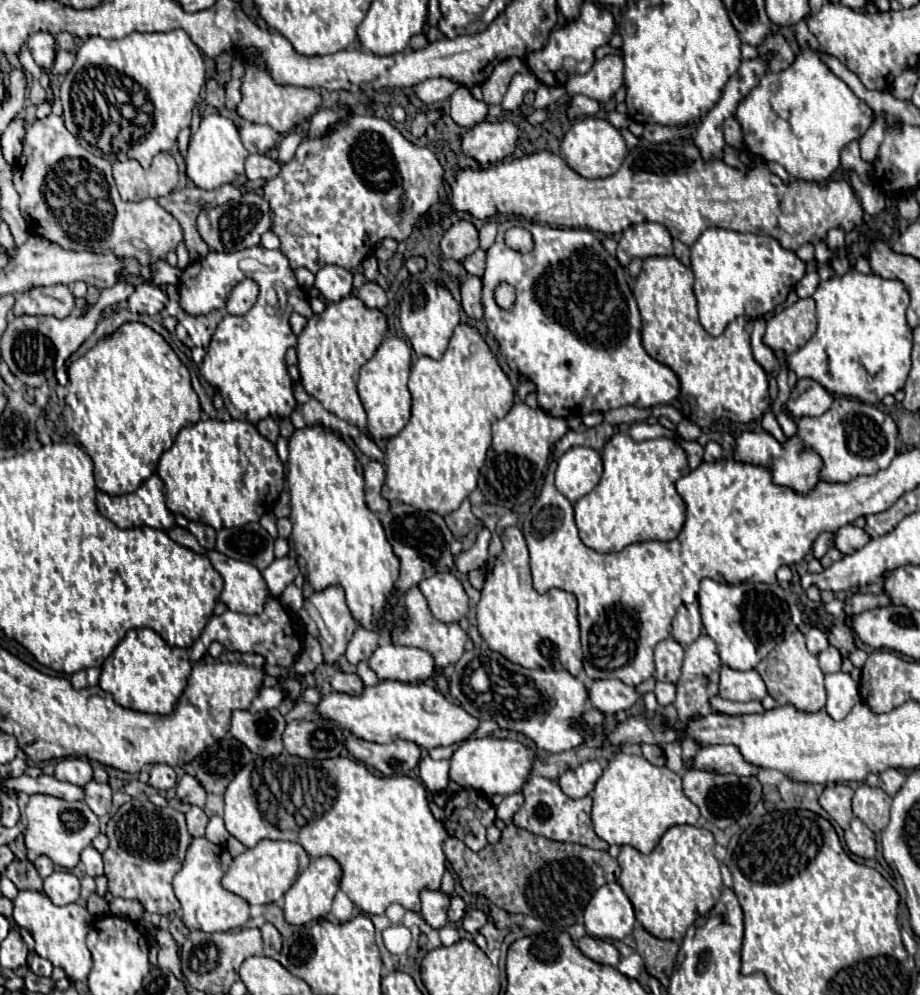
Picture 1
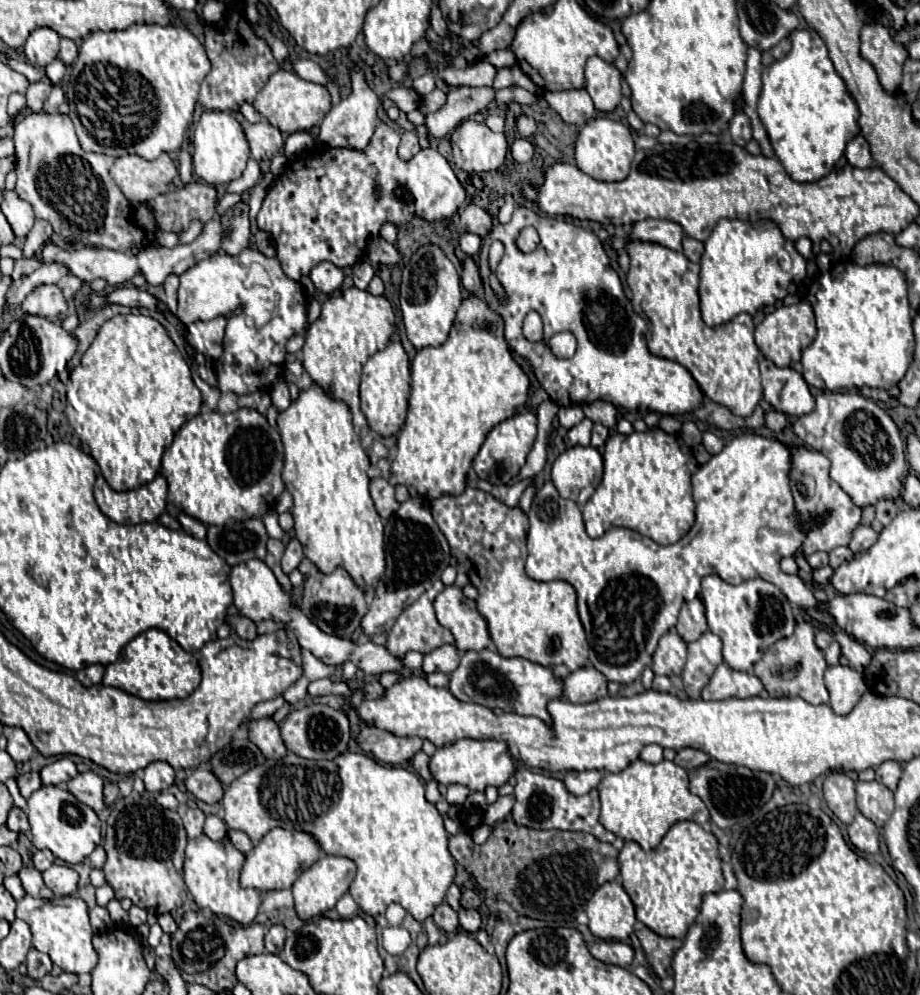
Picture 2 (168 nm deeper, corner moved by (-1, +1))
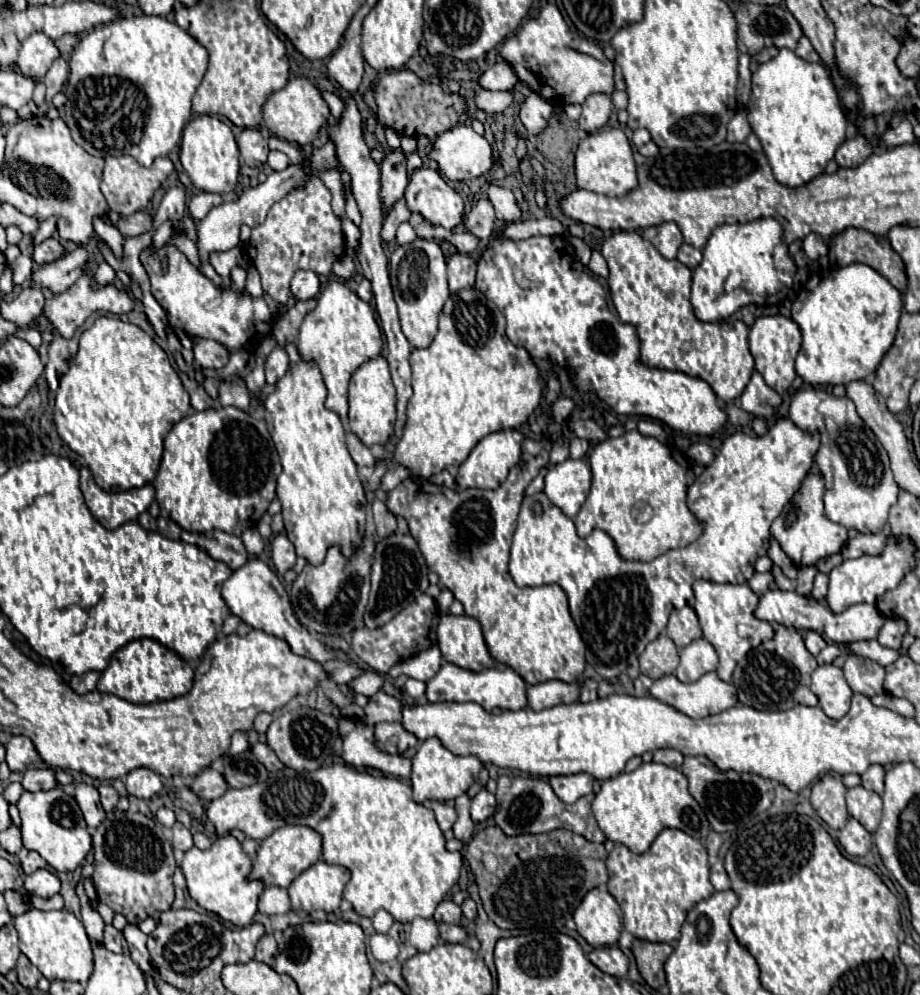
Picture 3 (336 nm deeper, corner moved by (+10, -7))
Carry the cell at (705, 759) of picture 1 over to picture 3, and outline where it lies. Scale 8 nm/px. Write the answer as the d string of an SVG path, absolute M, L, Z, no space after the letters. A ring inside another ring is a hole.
M657 749L653 753L653 761L679 769L683 765L683 755L679 751L675 751L675 749Z

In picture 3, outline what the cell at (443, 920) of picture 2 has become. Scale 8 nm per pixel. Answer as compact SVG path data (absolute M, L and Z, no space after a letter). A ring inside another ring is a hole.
M439 923L439 933L441 939L447 943L465 943L467 941L467 929L463 925L449 925L449 923Z

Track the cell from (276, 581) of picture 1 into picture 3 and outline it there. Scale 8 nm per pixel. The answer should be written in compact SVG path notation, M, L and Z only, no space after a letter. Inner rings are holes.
M281 531L277 535L273 535L273 541L271 541L271 559L273 559L273 565L277 569L279 575L283 575L287 569L293 569L295 565L295 547L293 543L287 539L287 535Z

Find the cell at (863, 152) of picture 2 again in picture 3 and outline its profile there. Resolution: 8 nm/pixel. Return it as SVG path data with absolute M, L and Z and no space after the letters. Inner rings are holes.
M857 135L853 139L847 139L837 149L835 161L839 163L839 167L855 167L861 165L871 153L873 153L873 145L863 135Z

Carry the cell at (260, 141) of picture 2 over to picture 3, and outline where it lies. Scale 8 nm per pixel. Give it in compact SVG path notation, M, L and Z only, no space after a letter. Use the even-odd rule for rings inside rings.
M241 129L237 135L239 151L249 167L261 167L267 163L267 139L259 133L259 129Z

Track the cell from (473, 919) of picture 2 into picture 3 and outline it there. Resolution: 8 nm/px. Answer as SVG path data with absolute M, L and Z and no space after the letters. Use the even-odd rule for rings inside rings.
M443 899L439 903L439 907L435 909L433 913L433 919L437 923L453 923L453 925L459 925L463 915L461 915L461 907L457 903L453 903L451 899Z

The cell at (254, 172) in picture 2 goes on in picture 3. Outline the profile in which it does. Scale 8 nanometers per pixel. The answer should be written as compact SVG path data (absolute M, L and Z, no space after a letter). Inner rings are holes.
M197 193L197 195L191 199L191 203L189 203L189 215L191 215L191 219L197 223L197 221L201 221L201 219L207 215L207 211L209 211L211 207L221 205L221 203L223 203L221 195L215 195L215 193Z

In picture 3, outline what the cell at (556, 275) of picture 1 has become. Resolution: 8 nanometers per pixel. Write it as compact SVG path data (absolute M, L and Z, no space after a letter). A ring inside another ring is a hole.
M529 237L523 241L499 241L495 239L477 261L477 281L475 287L483 291L505 315L507 319L507 337L511 343L521 345L529 351L533 359L547 359L553 365L567 365L575 371L575 383L579 389L593 389L601 401L611 409L617 409L621 415L645 415L661 419L671 429L687 435L721 435L727 413L719 407L717 395L711 385L703 379L689 377L679 371L665 369L647 369L639 361L639 337L633 325L619 321L615 313L609 311L605 301L603 287L585 271L573 269L575 249L561 237Z

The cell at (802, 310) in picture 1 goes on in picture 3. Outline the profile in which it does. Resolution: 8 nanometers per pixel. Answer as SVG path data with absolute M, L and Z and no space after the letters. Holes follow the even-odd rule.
M783 315L759 317L749 329L749 347L751 347L751 355L755 359L755 369L763 375L765 383L771 389L775 389L779 395L783 395L797 375L795 373L795 357L801 347L799 325L793 319L787 319Z

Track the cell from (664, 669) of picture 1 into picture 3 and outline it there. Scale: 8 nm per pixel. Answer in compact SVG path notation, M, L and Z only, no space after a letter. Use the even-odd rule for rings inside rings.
M661 633L655 641L651 641L643 651L643 655L639 655L641 673L651 677L653 681L663 675L675 673L677 665L679 665L679 651L665 633Z

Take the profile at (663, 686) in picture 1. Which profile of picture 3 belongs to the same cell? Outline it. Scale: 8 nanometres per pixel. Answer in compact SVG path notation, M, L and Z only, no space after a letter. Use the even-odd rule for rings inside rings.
M639 675L635 679L635 695L637 697L645 697L649 693L649 687L653 685L653 681L647 677L647 675Z

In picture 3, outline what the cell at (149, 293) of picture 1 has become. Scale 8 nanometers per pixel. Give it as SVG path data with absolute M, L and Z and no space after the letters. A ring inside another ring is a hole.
M83 274L76 282L75 285L71 285L65 293L59 293L59 295L53 295L51 299L47 299L45 303L45 309L43 309L43 315L51 321L51 325L57 329L57 333L63 337L63 339L71 339L77 331L77 327L83 325L83 321L95 313L95 311L109 311L109 313L115 313L115 315L121 315L121 313L129 313L133 309L133 299L127 295L127 291L119 291L115 285L105 285L105 287L91 287L91 276L89 274Z

